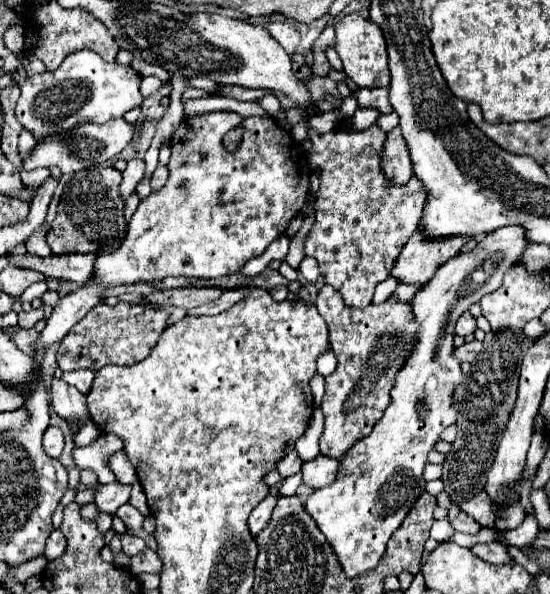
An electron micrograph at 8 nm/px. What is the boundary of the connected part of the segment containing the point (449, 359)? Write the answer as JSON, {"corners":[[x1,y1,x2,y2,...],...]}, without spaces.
{"corners":[[521,226,497,228,471,252,457,254,445,262,413,296,413,314,421,320,421,342,417,342,417,350,413,350,401,374,397,374,391,390,391,406,377,426,373,426,371,434,341,458,337,480,315,490,305,502,307,512,327,536,349,578,377,566,389,536,401,526,407,512,425,492,423,468,429,450,439,440,439,434,457,420,453,392,465,378,459,362,451,356,457,318,471,304,501,286,505,270,519,262,527,246,529,240]]}

